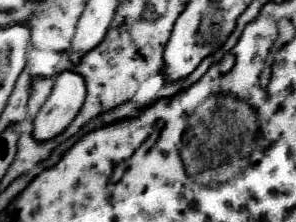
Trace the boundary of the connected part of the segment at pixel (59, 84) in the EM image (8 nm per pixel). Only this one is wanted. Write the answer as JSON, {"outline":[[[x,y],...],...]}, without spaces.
{"outline":[[[65,70],[55,78],[51,96],[41,106],[33,122],[33,136],[37,140],[55,138],[77,116],[85,100],[85,78],[77,72]]]}

